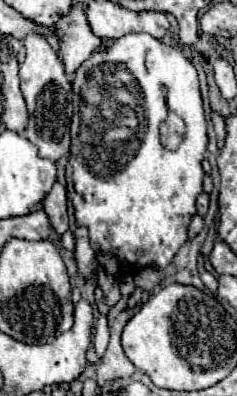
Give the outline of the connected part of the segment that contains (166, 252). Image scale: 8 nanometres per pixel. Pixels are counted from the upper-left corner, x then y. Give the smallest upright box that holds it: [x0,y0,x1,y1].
[69,34,209,270]

